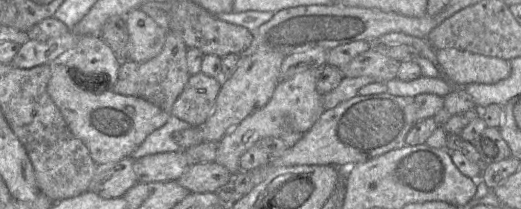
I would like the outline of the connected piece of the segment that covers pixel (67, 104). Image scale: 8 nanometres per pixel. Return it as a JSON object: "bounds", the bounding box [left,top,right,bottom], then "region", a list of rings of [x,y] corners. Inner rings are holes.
{"bounds":[47,62,171,165],"region":[[[57,62],[57,63],[53,63],[52,64],[52,71],[51,71],[51,77],[49,79],[48,85],[47,85],[47,91],[51,97],[51,99],[53,100],[53,102],[55,103],[55,105],[58,107],[58,109],[60,110],[64,120],[66,121],[69,129],[71,130],[71,132],[73,133],[73,135],[75,137],[77,137],[78,139],[80,139],[88,148],[90,156],[92,158],[92,160],[95,162],[96,165],[105,165],[108,163],[116,163],[126,157],[130,157],[132,155],[132,153],[143,143],[143,141],[156,129],[161,128],[162,126],[164,126],[168,119],[170,118],[171,114],[170,112],[166,112],[163,111],[162,109],[158,108],[157,106],[155,106],[154,104],[139,98],[139,97],[134,97],[134,96],[125,96],[125,95],[121,95],[121,94],[117,94],[112,90],[107,90],[104,91],[103,89],[99,89],[99,90],[92,90],[91,89],[87,89],[87,86],[94,85],[94,84],[87,84],[85,85],[85,87],[83,87],[78,81],[76,81],[73,77],[73,74],[78,72],[77,70],[73,70],[70,71],[70,68],[68,68],[66,65],[64,65],[61,62]]]}

